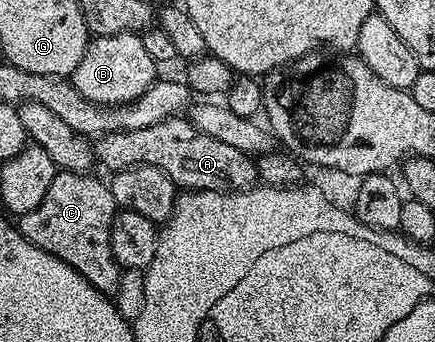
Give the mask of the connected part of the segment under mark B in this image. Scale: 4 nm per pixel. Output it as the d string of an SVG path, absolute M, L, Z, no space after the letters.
M130 31L116 35L97 35L88 42L81 65L69 76L69 82L89 101L102 107L117 107L140 99L156 82L157 65L143 44L142 34Z

